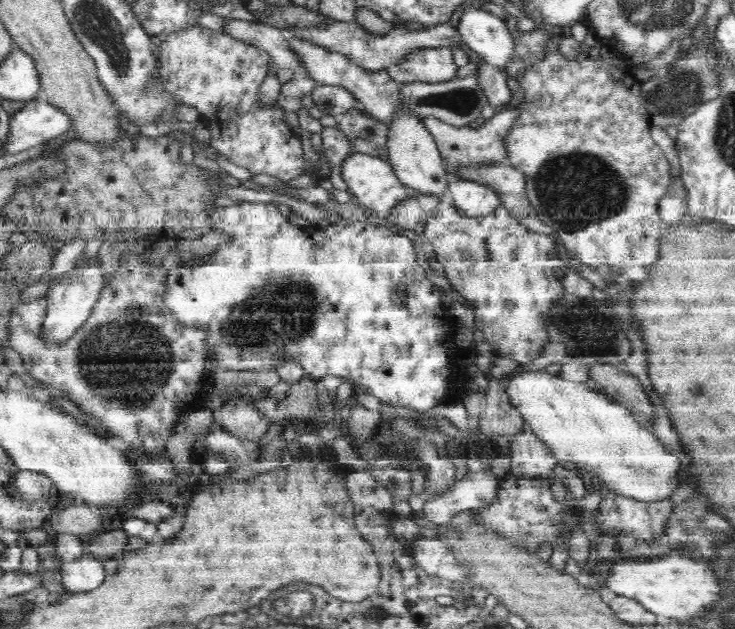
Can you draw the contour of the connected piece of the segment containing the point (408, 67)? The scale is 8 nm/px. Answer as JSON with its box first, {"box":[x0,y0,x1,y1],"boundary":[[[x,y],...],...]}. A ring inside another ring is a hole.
{"box":[387,47,458,85],"boundary":[[[448,47],[420,49],[403,61],[387,66],[388,73],[399,85],[411,82],[446,82],[458,77],[457,66]]]}

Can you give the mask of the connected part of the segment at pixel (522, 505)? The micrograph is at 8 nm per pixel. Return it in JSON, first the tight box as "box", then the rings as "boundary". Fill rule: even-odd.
{"box":[484,475,564,552],"boundary":[[[509,475],[501,482],[498,493],[500,502],[488,508],[488,524],[484,528],[492,529],[492,533],[504,537],[504,540],[524,545],[524,548],[532,552],[540,546],[540,542],[556,542],[556,538],[560,536],[556,522],[562,518],[564,506],[552,500],[546,480],[540,480],[540,477],[530,480],[530,477]]]}

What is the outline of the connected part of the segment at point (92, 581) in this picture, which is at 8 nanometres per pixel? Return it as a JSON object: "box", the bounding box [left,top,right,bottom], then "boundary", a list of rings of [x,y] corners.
{"box":[61,555,107,593],"boundary":[[[82,555],[61,566],[63,588],[66,593],[88,592],[98,588],[107,577],[103,560],[92,555]]]}

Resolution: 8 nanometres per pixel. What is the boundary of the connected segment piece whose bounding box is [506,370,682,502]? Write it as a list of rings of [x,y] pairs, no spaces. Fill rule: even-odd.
[[[516,370],[506,378],[512,407],[520,412],[526,427],[553,452],[558,464],[574,462],[577,468],[596,474],[609,490],[639,501],[668,500],[678,490],[680,460],[622,404],[588,390],[587,384],[562,379],[546,370]]]

